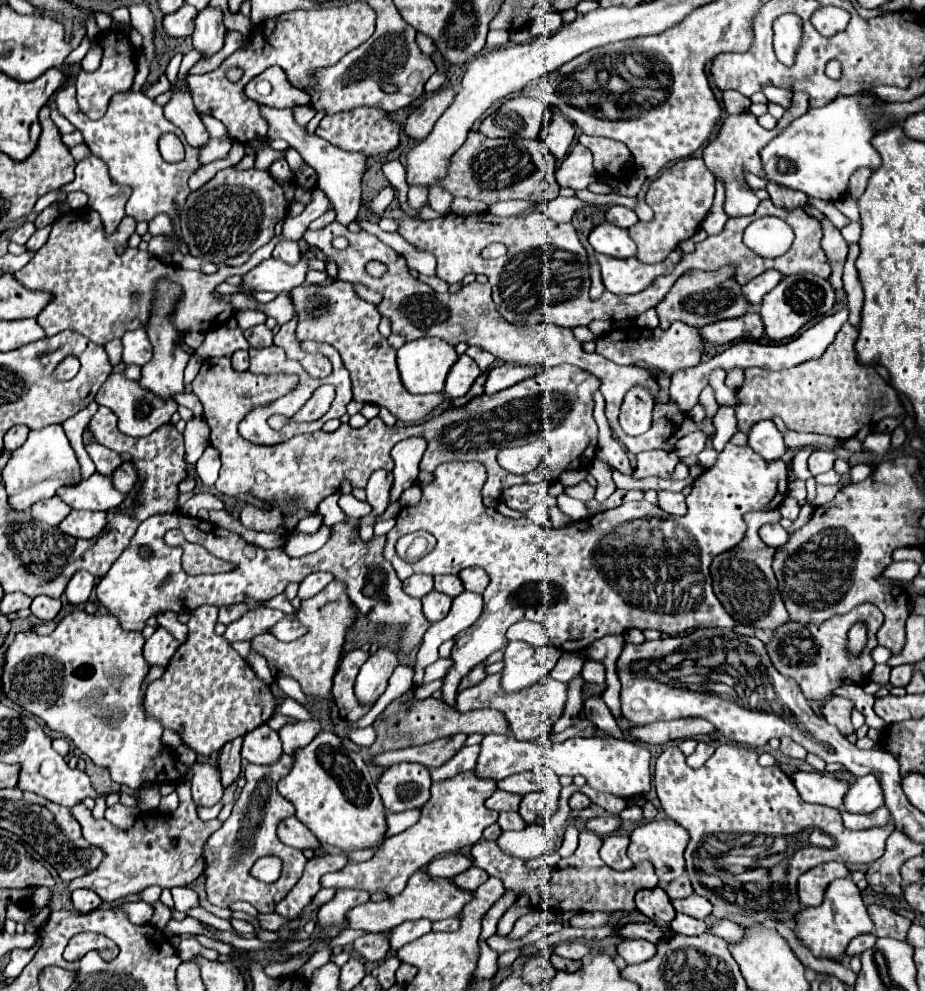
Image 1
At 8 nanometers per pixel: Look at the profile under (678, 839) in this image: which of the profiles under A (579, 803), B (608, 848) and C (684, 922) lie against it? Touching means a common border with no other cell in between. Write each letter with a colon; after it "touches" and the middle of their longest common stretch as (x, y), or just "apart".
A: apart
B: touches (627, 850)
C: apart

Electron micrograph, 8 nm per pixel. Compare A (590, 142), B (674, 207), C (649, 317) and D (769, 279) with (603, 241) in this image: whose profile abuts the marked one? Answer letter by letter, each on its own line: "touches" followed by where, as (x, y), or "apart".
A: apart
B: touches (633, 242)
C: apart
D: apart

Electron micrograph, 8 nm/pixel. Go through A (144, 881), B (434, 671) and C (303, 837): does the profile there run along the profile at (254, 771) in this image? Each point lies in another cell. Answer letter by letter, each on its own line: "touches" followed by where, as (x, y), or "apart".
A: touches (203, 846)
B: apart
C: touches (281, 840)

